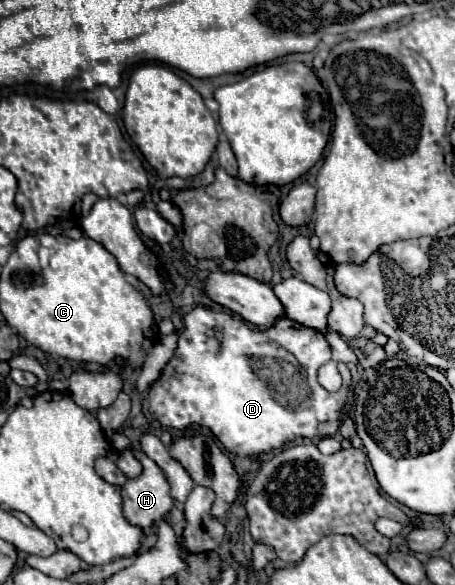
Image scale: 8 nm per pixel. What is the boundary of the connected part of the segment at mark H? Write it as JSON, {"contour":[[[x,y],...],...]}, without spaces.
{"contour":[[[135,449],[135,457],[141,461],[143,473],[123,485],[123,513],[133,525],[149,529],[151,523],[171,513],[173,497],[163,469],[141,449]]]}

